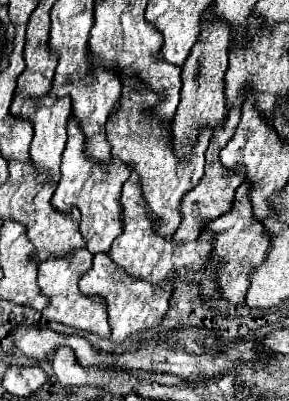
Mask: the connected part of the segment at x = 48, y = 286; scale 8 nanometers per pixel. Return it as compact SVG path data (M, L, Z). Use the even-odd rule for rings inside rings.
M75 249L67 257L61 257L57 261L51 259L39 265L37 269L39 287L41 287L41 293L49 297L49 305L41 311L41 317L49 323L57 321L57 323L83 329L105 339L109 337L111 327L107 323L107 313L103 313L103 301L87 301L85 297L79 297L79 289L77 289L77 281L87 269L91 269L91 261L93 261L93 255L87 249ZM49 265L59 265L59 267L49 267Z

